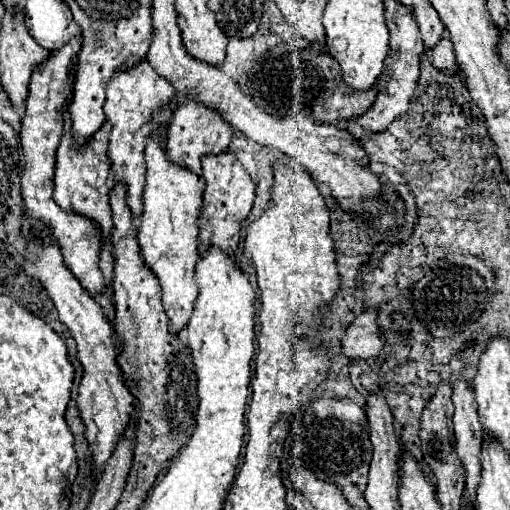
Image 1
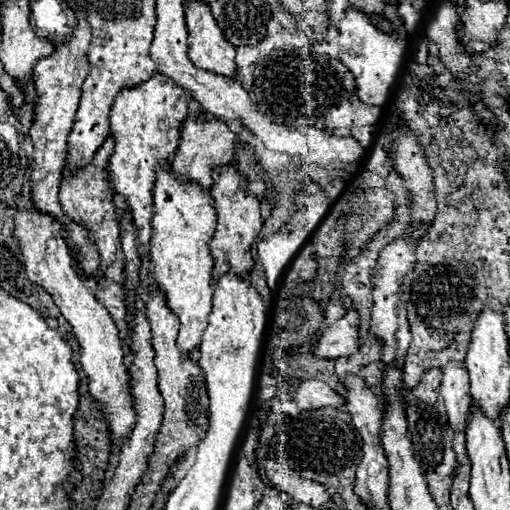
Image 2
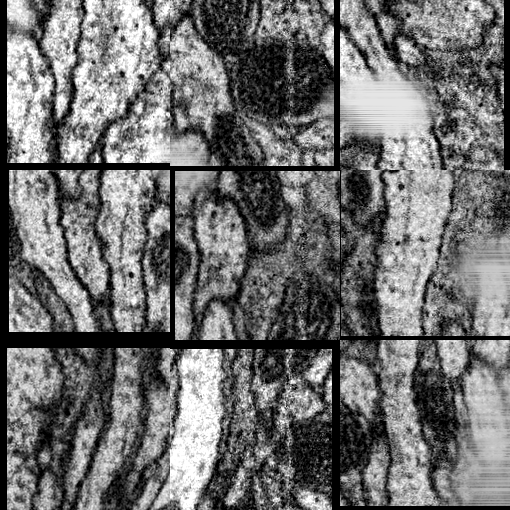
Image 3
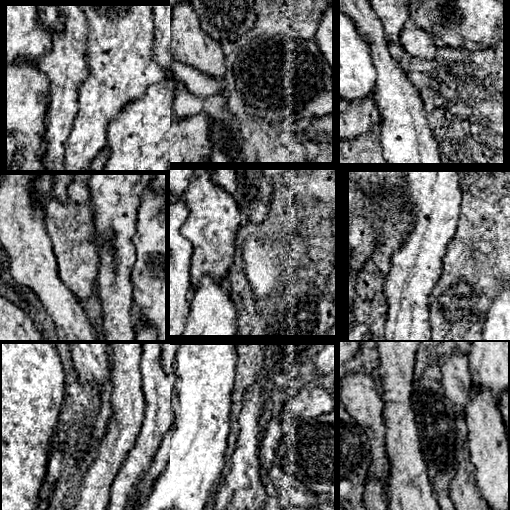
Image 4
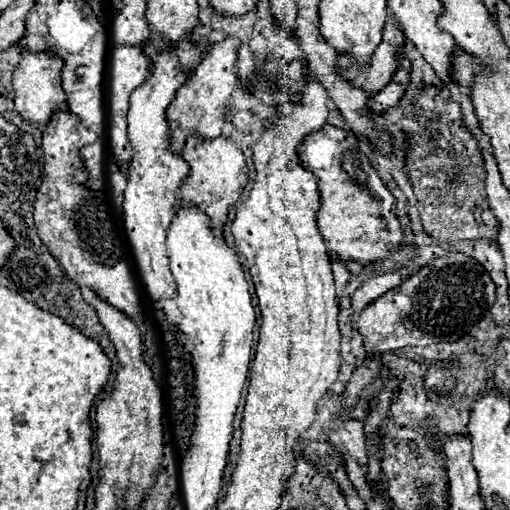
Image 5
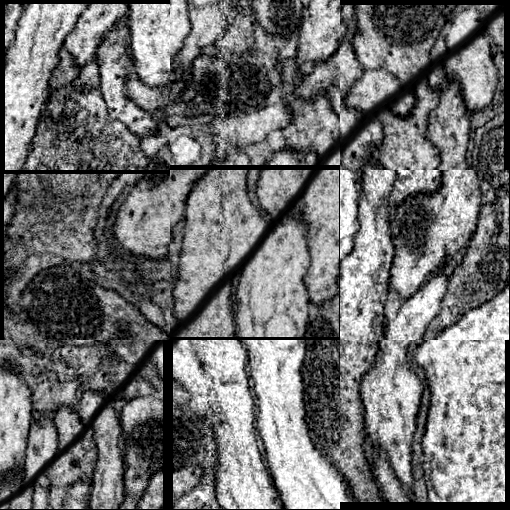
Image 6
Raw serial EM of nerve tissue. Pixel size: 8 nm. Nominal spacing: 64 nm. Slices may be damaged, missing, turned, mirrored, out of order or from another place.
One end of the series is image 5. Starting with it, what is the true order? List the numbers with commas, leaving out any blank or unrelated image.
5, 6, 1, 2, 4, 3

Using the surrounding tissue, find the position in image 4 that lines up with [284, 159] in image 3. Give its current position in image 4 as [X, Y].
[283, 155]

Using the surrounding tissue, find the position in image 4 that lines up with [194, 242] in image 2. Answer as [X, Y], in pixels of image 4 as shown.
[175, 232]

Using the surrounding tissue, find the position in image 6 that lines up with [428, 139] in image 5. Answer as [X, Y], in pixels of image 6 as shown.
[84, 147]

